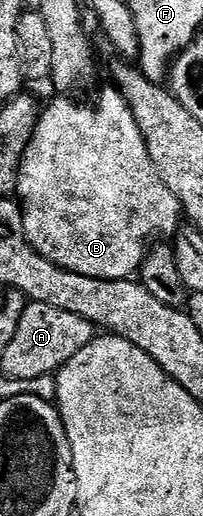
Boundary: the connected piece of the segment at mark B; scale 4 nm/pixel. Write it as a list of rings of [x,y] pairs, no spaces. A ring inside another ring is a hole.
[[[109,86],[98,96],[94,108],[86,104],[77,104],[74,100],[54,100],[50,105],[45,105],[44,111],[38,117],[38,125],[34,131],[34,137],[22,156],[22,164],[18,168],[17,199],[20,201],[22,221],[26,236],[33,246],[44,258],[48,258],[56,266],[67,268],[70,272],[82,275],[90,272],[88,278],[100,278],[101,280],[124,280],[133,277],[142,267],[142,260],[152,247],[154,235],[159,232],[159,237],[170,238],[179,231],[184,213],[182,203],[174,197],[172,190],[160,182],[160,174],[156,174],[156,166],[152,166],[152,158],[148,154],[148,146],[144,142],[144,134],[140,134],[140,126],[136,126],[136,118],[132,116],[132,110],[128,102],[123,98],[117,87]]]

